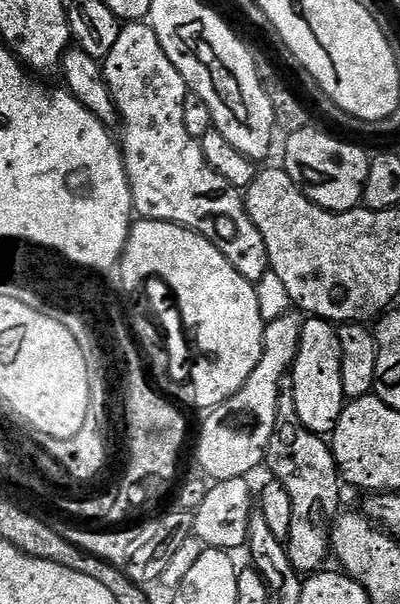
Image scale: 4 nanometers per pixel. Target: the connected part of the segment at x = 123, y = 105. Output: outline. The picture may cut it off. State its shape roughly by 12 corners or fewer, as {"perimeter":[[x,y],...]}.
{"perimeter":[[150,24],[104,76],[135,214],[268,271],[243,194],[184,127],[186,84]]}

